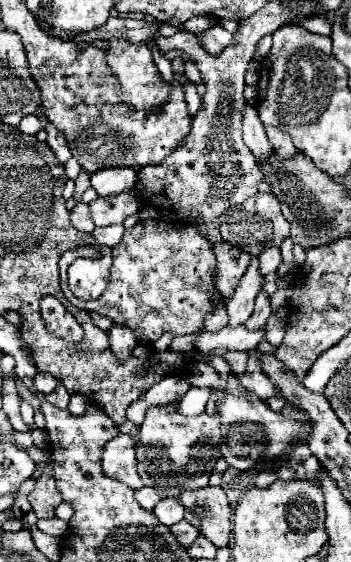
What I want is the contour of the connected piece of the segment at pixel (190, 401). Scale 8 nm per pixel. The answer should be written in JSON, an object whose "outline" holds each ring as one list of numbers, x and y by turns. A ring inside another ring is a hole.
{"outline":[[193,387,181,399,181,403,177,405,177,411,183,413,183,415,199,415,199,413,205,411,209,395,211,395,209,389,197,389,197,387]]}

